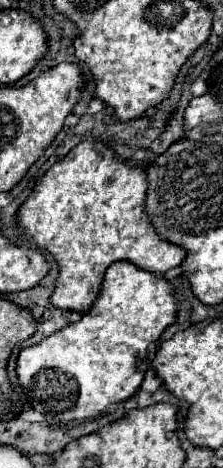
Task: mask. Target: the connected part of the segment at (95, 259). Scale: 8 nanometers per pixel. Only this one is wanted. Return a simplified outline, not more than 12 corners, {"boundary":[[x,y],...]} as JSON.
{"boundary":[[88,141],[16,211],[58,263],[52,307],[86,313],[104,271],[150,273],[186,251],[158,239],[146,177]]}

